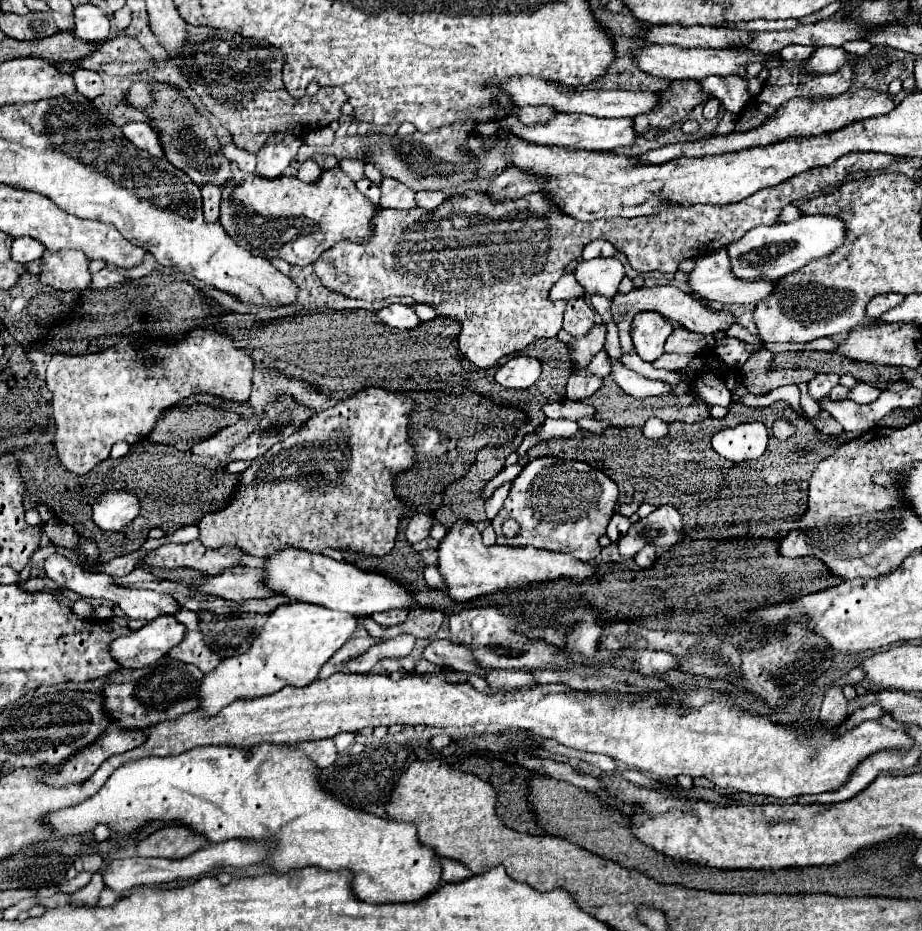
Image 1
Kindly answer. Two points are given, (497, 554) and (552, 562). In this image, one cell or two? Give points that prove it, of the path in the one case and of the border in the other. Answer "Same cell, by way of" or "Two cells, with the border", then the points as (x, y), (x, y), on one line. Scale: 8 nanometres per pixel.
Same cell, by way of (524, 558)

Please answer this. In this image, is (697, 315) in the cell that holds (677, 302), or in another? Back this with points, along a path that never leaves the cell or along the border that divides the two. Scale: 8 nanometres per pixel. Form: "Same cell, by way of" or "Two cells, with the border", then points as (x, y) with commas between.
Same cell, by way of (685, 312)

